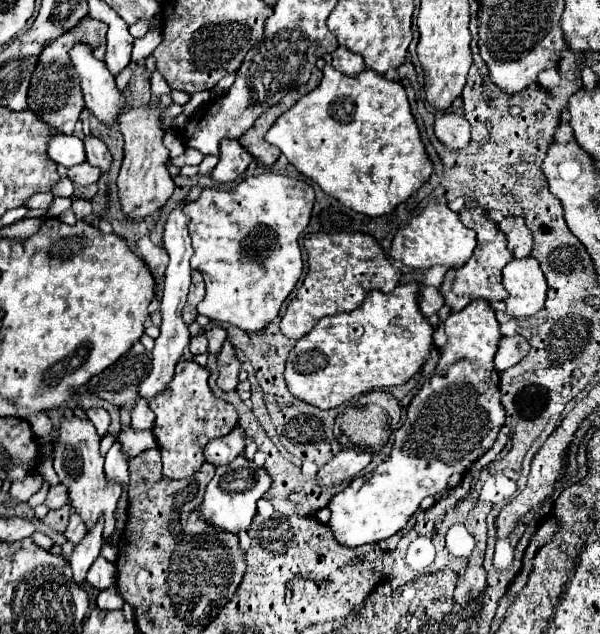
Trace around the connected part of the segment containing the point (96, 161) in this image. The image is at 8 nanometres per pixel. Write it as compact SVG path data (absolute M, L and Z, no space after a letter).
M94 136L84 138L84 146L86 146L86 158L92 166L100 168L100 174L108 174L110 164L112 164L112 156L106 148L106 144Z

